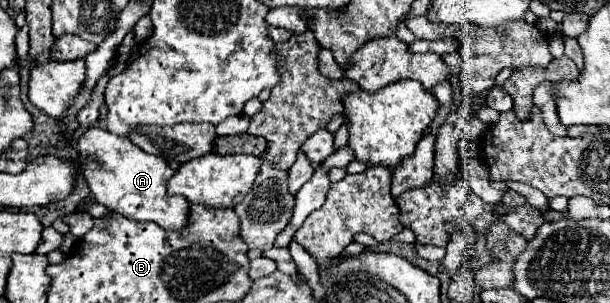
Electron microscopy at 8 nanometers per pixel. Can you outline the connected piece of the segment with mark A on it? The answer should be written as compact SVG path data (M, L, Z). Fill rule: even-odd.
M92 126L82 138L78 138L76 148L84 156L94 156L96 160L82 168L82 176L88 182L92 196L112 212L118 212L132 220L150 220L166 230L184 230L190 224L190 202L182 196L168 196L166 186L174 176L174 170L164 158L144 152L134 146L128 138L118 138L104 128Z

